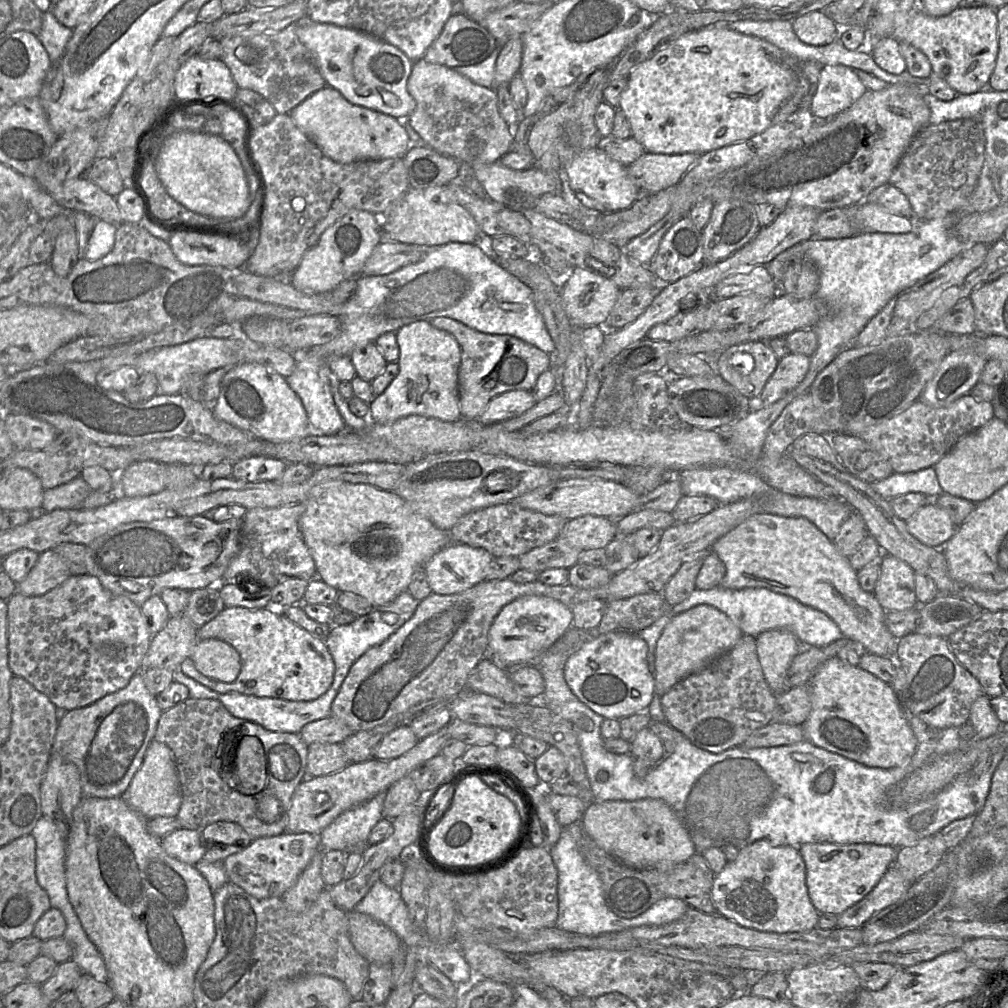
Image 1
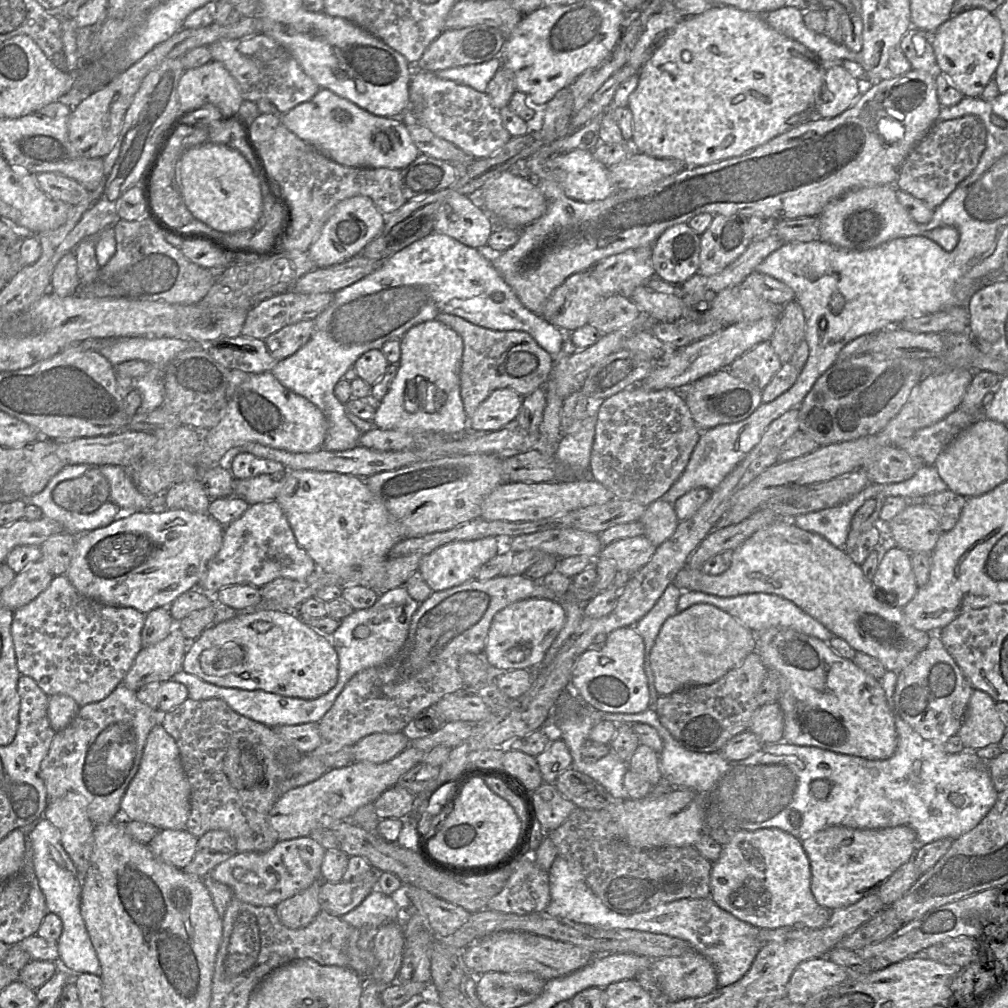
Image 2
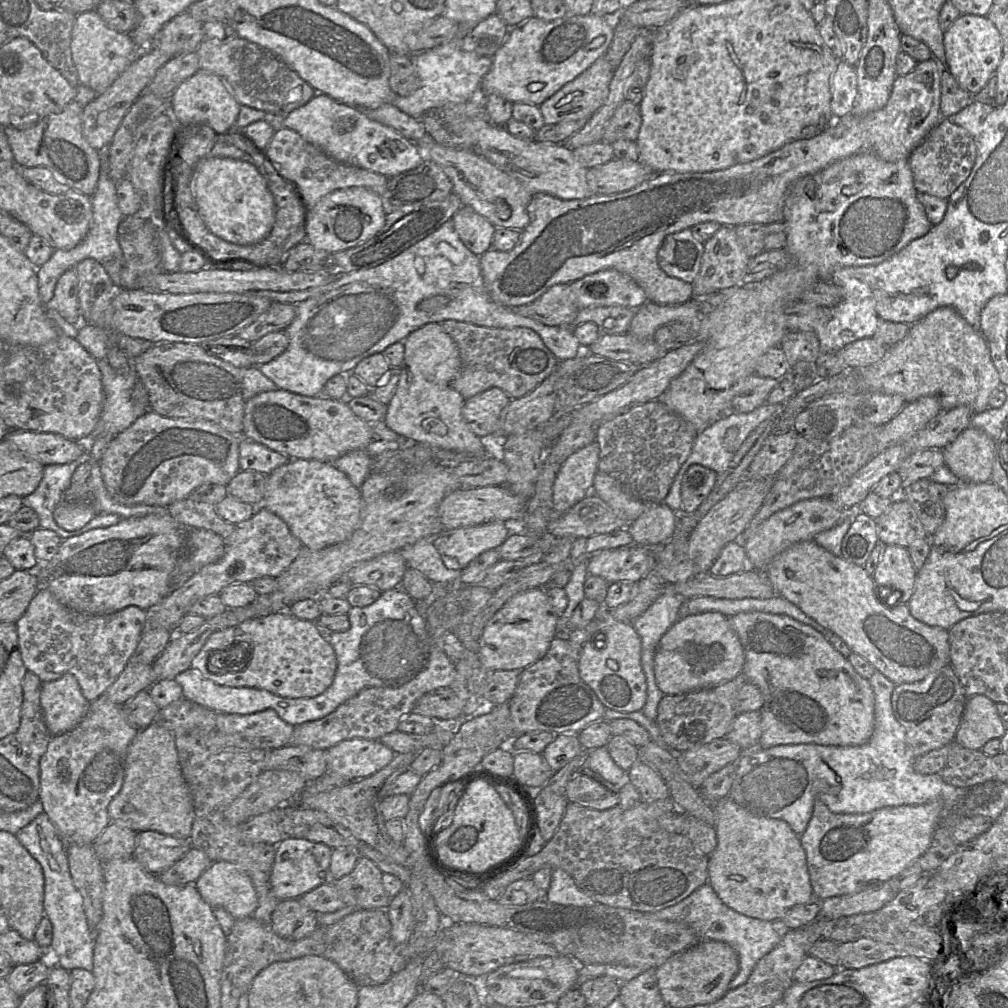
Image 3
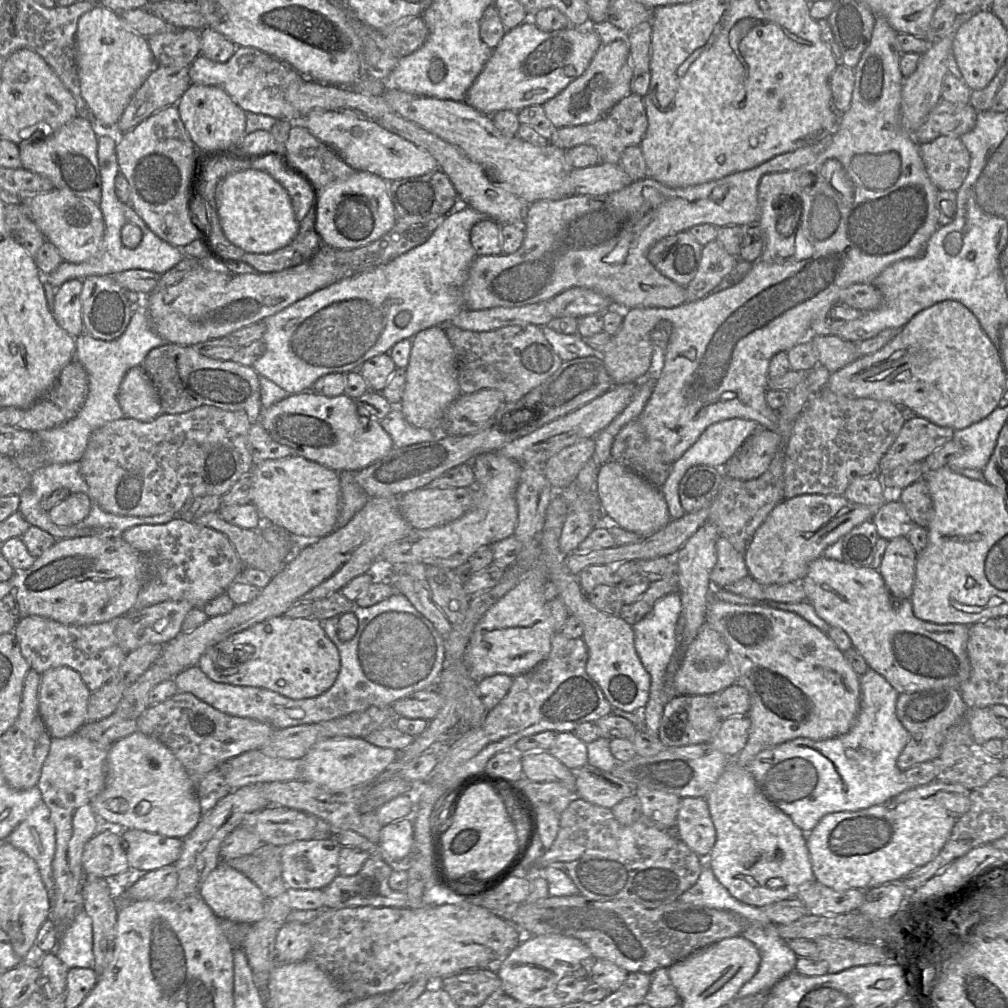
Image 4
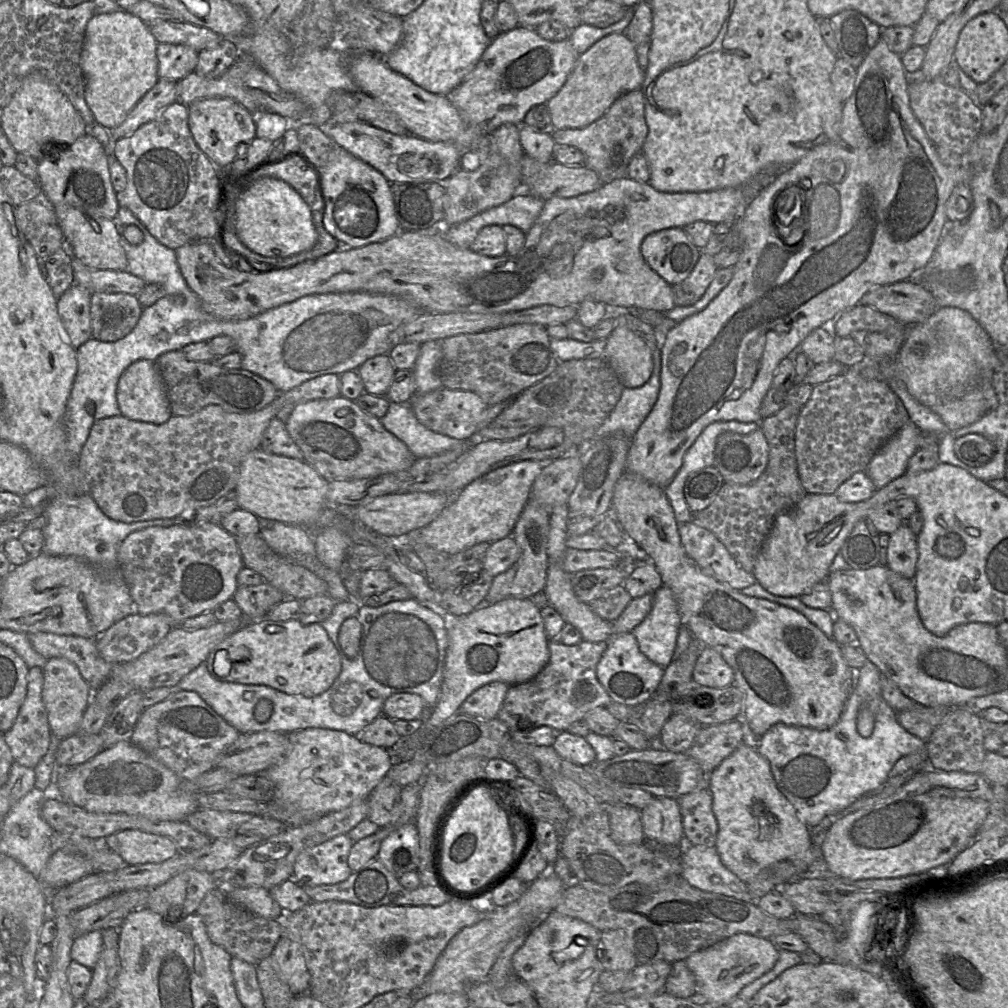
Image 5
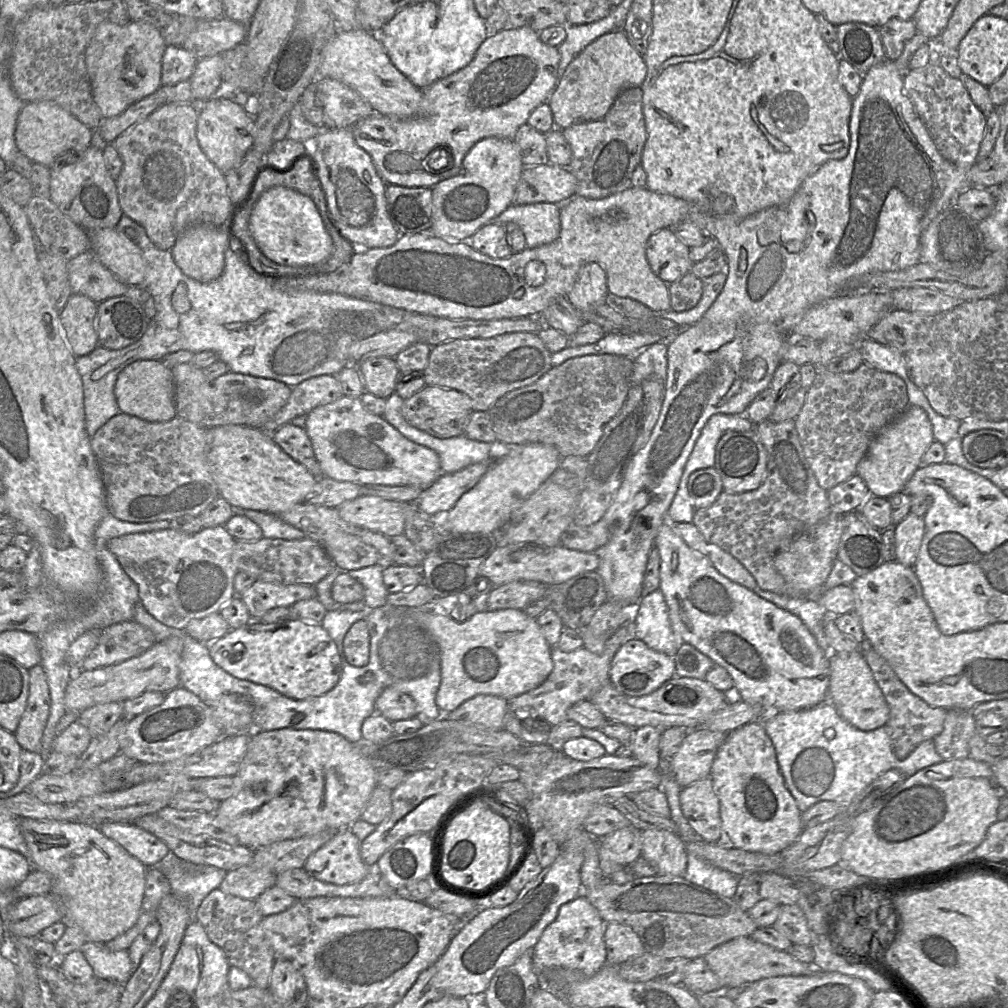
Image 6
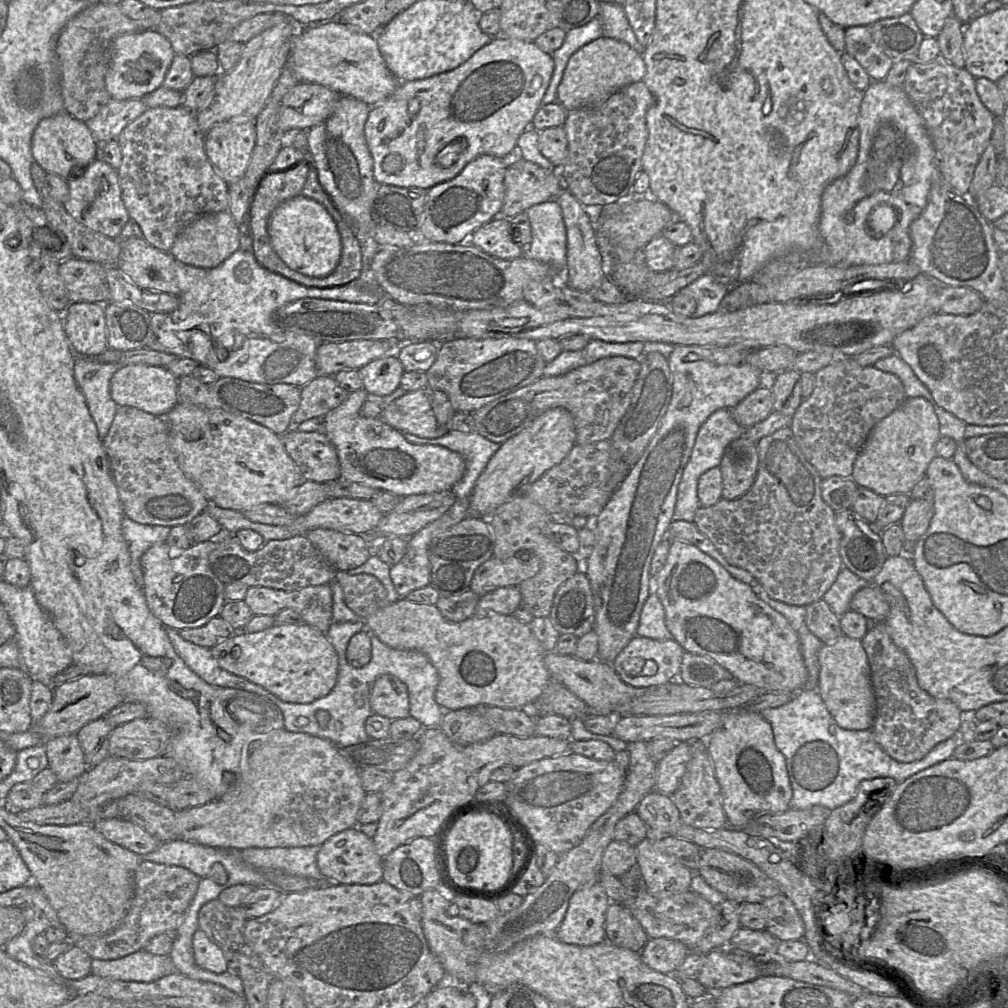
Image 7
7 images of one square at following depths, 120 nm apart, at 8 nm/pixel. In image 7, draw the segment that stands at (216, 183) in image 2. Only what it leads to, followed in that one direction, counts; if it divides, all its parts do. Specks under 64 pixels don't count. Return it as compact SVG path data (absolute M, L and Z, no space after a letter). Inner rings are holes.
M303 195L285 201L274 210L269 237L273 250L289 268L310 277L329 275L341 258L341 239L333 218L323 205Z

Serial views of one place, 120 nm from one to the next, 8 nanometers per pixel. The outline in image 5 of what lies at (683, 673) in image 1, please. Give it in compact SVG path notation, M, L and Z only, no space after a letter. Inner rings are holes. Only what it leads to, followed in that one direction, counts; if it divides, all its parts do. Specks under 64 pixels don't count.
M702 646L693 669L692 680L702 686L725 688L733 685L734 672L718 651Z

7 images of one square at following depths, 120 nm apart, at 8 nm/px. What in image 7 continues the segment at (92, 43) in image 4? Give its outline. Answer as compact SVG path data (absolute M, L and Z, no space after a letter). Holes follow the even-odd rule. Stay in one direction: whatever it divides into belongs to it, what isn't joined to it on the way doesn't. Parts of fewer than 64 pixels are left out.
M156 29L118 35L112 44L111 62L105 77L111 99L142 98L162 86L175 55L169 40Z

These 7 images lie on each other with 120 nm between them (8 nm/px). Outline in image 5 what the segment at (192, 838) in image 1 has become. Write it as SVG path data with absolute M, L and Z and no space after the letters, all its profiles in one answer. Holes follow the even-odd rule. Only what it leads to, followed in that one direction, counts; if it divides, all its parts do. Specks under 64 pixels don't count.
M135 829L118 831L107 836L104 841L126 865L130 866L161 863L178 853L175 843L170 838Z

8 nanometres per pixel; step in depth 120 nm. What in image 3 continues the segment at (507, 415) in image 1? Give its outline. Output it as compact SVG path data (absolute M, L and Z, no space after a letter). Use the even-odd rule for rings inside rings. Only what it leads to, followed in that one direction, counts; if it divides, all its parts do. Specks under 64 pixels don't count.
M490 388L464 401L462 416L468 428L477 436L498 433L500 417L511 398L500 388Z

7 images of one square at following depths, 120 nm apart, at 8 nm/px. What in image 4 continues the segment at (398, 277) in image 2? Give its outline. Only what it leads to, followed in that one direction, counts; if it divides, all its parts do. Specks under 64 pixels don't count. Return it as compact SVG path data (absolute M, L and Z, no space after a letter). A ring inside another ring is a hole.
M460 204L446 215L423 244L387 264L355 273L320 289L265 318L266 329L261 340L266 350L252 368L289 395L298 394L309 391L322 376L358 371L366 360L387 354L396 343L411 340L417 333L430 327L447 325L465 309L463 288L470 266L477 256L470 242L470 232L476 223L484 219L487 219L485 214ZM548 325L541 327L543 335L563 362L599 355L585 344L578 334L562 334L554 331Z

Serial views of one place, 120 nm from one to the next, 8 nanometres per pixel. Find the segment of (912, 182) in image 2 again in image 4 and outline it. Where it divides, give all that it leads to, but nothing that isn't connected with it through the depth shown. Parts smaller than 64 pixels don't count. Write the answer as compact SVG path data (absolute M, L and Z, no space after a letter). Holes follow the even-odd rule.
M940 136L919 144L919 151L936 188L957 191L970 167L970 155L961 138Z

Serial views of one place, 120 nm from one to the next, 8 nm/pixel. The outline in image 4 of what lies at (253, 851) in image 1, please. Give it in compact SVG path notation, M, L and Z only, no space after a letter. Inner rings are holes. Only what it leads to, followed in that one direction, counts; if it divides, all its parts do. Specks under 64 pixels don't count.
M330 839L297 840L282 847L281 874L288 888L323 889L339 875L341 845ZM220 863L201 884L198 895L221 919L253 924L264 915L264 896L260 888L240 871Z

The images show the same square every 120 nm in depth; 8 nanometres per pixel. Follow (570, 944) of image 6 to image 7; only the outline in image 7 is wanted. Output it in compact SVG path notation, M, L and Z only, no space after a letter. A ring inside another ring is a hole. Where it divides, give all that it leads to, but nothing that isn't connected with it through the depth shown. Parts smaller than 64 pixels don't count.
M598 881L577 890L569 900L555 936L563 943L593 946L606 940L605 920L610 900Z

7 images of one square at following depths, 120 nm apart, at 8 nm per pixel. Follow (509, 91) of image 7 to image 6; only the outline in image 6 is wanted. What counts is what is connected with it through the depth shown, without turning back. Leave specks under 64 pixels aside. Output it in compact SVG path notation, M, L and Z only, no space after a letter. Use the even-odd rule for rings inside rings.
M507 27L490 33L468 66L422 89L423 99L416 116L395 118L374 113L355 123L353 137L371 157L386 184L432 188L460 173L465 156L477 142L489 137L514 140L518 128L527 124L530 114L548 100L557 86L559 63L558 48L542 43L539 33L531 28Z

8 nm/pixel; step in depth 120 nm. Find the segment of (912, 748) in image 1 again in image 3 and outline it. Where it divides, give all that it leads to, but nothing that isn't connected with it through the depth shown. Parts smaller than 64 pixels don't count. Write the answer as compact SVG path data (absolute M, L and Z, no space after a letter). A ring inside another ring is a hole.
M745 612L733 615L729 618L731 628L736 633L745 653L745 663L742 672L748 682L757 685L763 694L764 703L761 712L762 735L758 746L762 749L771 748L781 744L815 743L834 746L859 746L869 741L874 731L874 691L869 679L861 676L853 668L848 658L838 652L828 639L810 626L802 624L785 615L775 615L763 612Z

